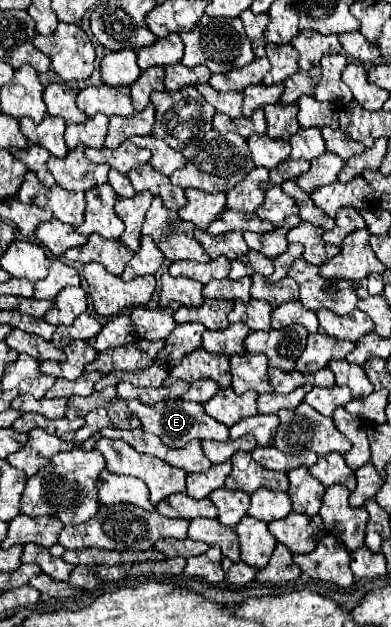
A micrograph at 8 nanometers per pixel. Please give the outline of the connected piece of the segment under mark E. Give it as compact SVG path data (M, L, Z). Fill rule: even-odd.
M171 399L155 405L143 405L141 401L129 401L129 409L139 417L143 423L143 429L161 437L167 447L185 447L191 439L215 439L225 441L229 439L229 427L215 421L203 411L203 405L199 403L187 403L183 399Z

